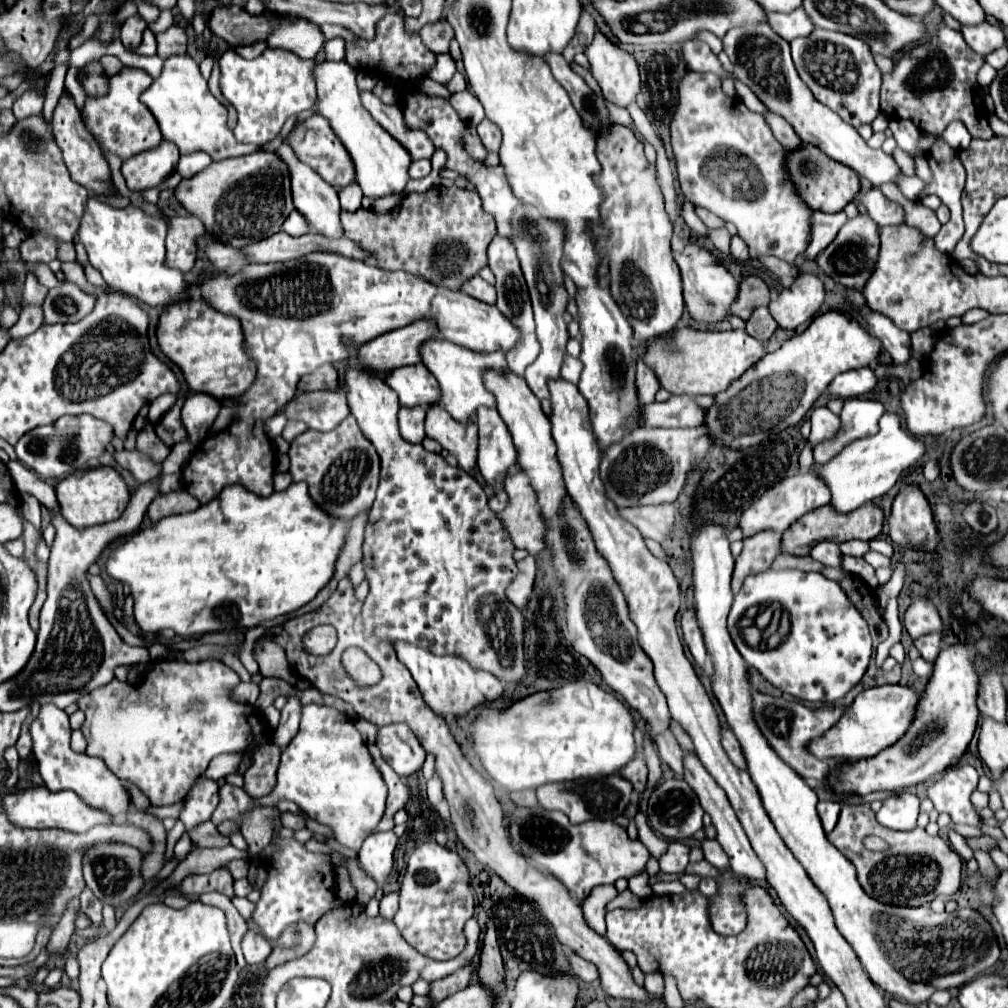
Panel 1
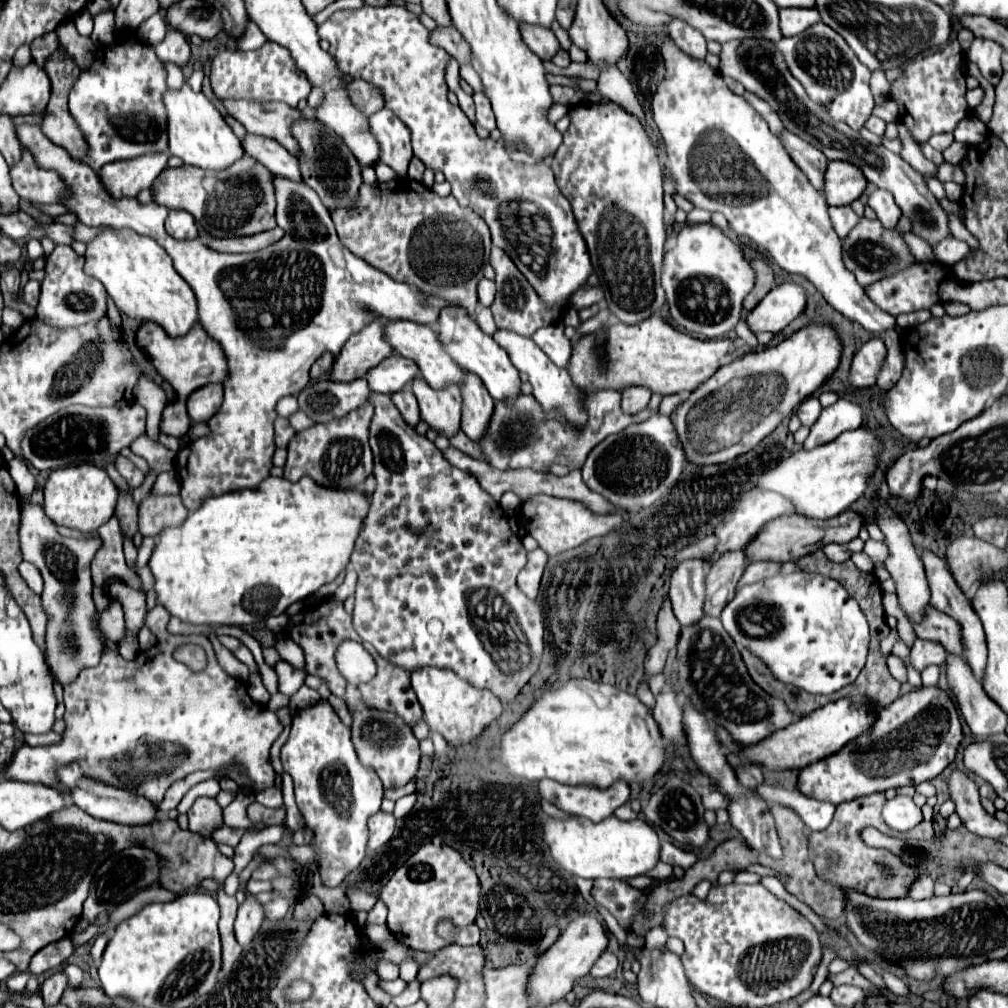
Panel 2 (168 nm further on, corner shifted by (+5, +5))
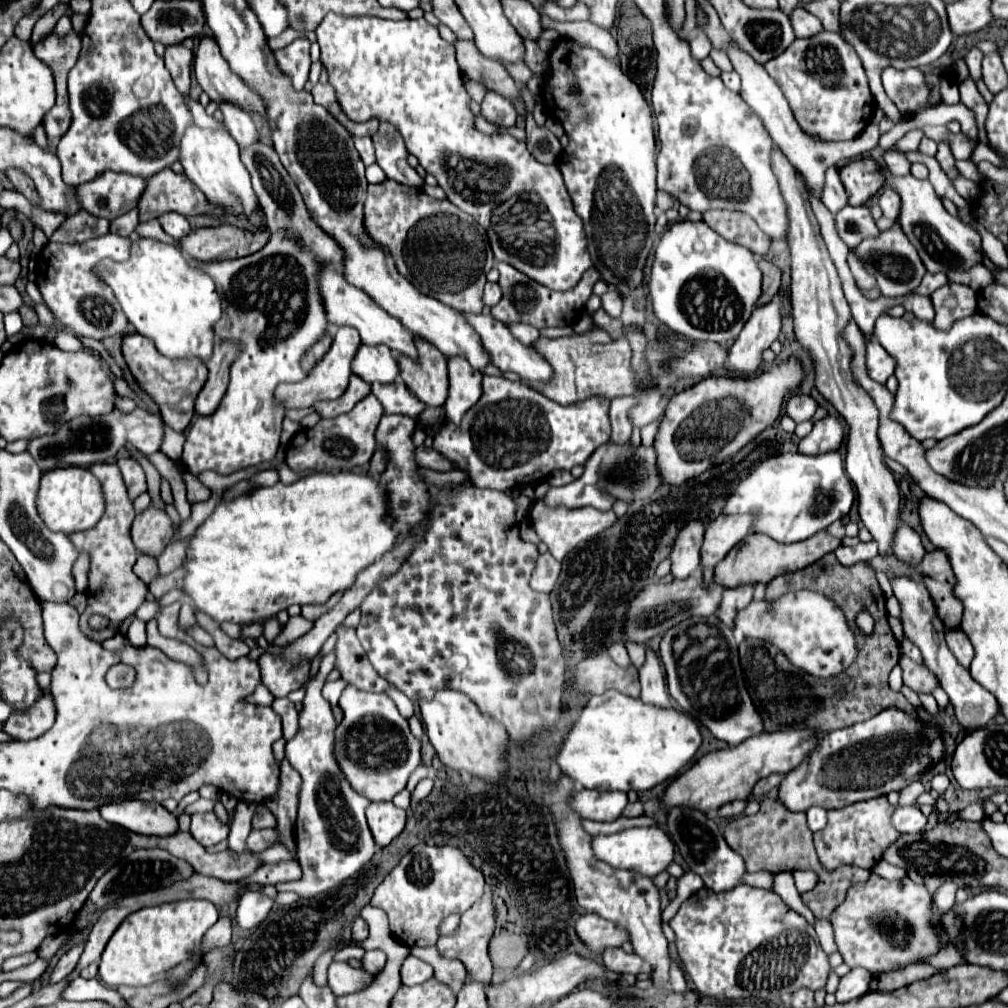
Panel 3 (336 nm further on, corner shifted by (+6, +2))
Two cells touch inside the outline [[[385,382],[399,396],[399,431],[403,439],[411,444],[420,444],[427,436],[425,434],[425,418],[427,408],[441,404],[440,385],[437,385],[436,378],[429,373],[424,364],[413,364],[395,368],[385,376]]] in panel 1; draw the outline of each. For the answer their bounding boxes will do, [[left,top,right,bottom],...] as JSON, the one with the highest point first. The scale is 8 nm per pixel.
[[385,364,441,407],[399,407,427,444]]

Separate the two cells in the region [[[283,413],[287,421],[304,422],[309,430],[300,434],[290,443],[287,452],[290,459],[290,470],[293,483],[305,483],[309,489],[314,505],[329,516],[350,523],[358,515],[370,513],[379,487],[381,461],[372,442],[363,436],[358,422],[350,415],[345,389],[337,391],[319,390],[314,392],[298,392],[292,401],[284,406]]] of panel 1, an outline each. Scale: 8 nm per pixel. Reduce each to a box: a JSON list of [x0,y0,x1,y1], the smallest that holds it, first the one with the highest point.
[[283,389,350,432],[287,415,381,523]]

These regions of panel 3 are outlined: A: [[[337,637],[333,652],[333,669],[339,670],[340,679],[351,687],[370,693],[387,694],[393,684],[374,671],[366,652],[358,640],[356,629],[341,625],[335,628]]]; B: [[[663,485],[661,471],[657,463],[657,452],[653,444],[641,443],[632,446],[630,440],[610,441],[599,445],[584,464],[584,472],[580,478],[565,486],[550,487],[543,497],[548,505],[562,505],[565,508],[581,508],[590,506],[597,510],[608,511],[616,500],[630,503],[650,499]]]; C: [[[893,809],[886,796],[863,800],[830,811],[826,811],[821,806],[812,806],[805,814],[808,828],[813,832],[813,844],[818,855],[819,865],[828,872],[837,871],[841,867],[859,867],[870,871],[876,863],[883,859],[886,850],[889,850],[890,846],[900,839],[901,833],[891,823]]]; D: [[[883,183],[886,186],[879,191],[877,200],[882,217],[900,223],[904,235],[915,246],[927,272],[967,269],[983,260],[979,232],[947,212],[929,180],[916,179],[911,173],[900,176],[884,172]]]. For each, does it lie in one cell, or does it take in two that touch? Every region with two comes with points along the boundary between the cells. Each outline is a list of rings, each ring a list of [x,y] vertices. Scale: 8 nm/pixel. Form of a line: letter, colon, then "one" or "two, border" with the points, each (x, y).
A: one
B: one
C: two, border (827, 811), (825, 826), (813, 833)
D: two, border (886, 186), (893, 189), (900, 200), (900, 211), (897, 220)

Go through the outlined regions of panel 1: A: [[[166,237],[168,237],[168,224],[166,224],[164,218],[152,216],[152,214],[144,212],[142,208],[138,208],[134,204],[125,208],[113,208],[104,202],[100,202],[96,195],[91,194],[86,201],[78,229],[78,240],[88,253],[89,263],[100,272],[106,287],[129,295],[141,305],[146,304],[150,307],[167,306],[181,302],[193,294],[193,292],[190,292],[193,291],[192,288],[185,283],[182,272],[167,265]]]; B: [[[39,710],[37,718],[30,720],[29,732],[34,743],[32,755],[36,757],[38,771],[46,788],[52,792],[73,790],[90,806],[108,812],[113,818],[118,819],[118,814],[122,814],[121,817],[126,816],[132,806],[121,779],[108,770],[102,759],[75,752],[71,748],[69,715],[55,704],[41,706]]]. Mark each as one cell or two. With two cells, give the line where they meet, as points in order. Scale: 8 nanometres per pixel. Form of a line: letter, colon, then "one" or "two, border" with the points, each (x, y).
A: one
B: one

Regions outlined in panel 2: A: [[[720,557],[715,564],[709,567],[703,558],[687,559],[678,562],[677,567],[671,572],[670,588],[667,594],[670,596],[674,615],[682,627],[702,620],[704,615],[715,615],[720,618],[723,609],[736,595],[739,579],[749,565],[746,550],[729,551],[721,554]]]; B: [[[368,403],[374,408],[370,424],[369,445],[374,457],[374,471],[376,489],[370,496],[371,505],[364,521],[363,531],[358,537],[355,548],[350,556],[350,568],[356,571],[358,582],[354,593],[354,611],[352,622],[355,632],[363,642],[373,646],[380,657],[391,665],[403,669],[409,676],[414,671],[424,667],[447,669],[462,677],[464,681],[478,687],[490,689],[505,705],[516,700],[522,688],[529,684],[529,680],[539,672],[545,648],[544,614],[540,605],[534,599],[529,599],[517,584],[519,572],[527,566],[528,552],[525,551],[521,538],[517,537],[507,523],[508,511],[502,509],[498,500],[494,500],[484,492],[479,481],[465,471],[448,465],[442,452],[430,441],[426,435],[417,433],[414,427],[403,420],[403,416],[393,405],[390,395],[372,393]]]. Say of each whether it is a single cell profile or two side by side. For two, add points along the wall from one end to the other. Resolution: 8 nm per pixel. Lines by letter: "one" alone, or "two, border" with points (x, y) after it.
A: two, border (707, 566), (703, 587), (704, 600), (702, 610), (704, 614)
B: one

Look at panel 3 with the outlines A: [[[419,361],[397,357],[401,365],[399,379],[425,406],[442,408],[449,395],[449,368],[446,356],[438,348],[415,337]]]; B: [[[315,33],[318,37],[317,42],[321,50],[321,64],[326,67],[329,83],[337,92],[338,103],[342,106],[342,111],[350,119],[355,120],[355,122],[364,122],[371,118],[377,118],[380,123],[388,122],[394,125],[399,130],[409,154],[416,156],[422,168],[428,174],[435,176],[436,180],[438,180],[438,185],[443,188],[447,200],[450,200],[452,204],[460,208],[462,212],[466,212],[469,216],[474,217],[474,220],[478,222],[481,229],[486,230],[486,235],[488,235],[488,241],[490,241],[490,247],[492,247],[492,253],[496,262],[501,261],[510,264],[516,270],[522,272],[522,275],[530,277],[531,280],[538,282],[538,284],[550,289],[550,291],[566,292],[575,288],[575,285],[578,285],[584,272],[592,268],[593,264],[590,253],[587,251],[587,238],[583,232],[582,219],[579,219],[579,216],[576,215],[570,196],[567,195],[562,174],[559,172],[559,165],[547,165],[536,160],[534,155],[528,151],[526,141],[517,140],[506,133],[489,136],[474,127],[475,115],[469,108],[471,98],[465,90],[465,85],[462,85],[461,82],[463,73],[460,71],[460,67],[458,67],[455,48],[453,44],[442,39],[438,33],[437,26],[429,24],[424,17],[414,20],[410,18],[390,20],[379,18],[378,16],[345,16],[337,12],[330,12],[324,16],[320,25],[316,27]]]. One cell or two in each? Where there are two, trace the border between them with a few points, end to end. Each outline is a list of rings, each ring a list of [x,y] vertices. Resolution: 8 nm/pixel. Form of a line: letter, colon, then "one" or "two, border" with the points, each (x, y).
A: one
B: one

